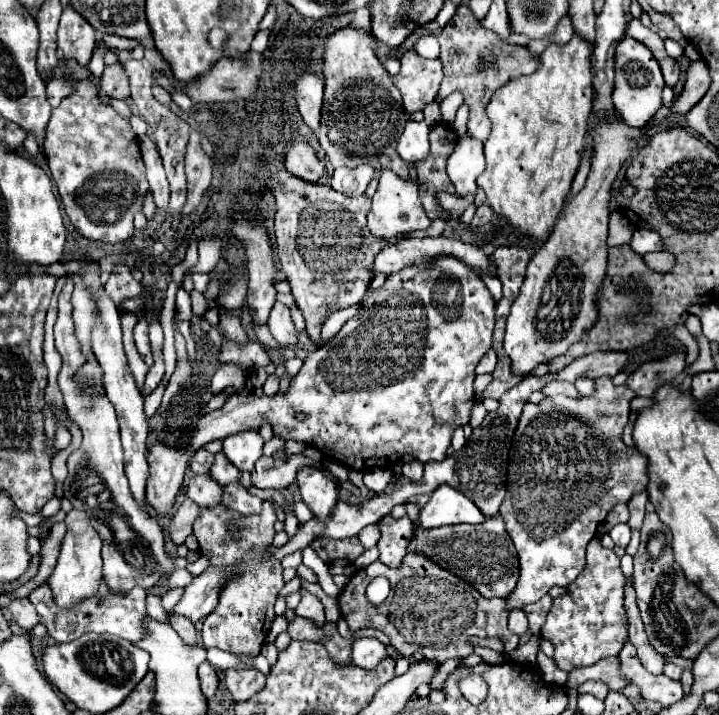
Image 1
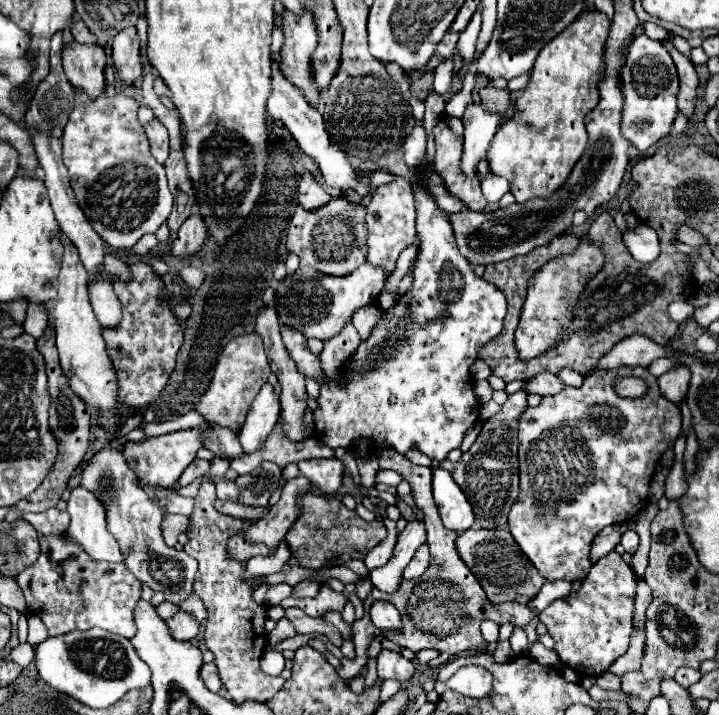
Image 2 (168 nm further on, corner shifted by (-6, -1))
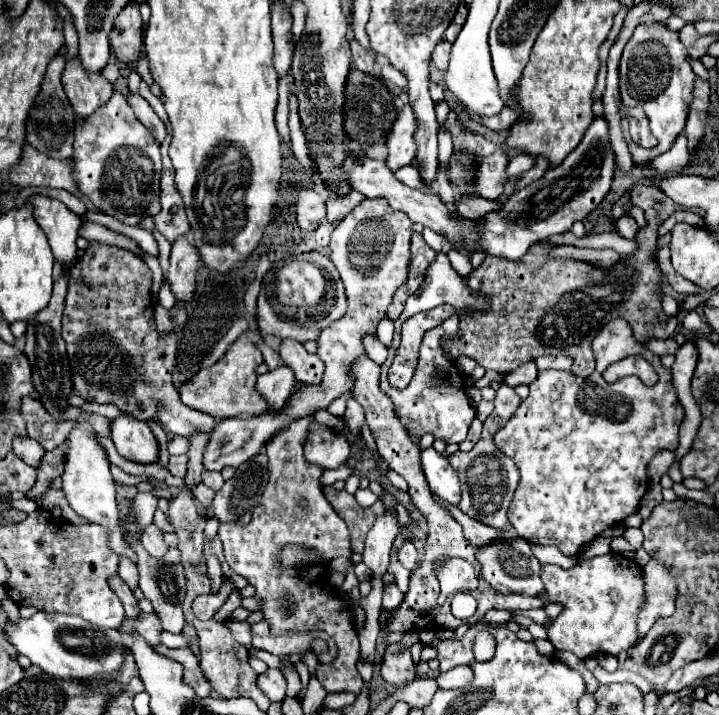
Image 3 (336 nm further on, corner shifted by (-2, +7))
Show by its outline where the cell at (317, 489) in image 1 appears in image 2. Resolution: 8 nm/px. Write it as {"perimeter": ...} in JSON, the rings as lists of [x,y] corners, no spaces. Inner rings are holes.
{"perimeter":[[[338,458],[328,460],[302,460],[298,462],[300,474],[306,476],[312,486],[324,494],[334,494],[342,486],[344,478],[344,464]]]}

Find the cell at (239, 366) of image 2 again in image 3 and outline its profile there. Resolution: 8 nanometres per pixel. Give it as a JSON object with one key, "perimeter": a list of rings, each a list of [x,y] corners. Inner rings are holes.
{"perimeter":[[[248,332],[240,334],[238,340],[230,344],[226,354],[210,368],[202,368],[190,382],[182,384],[178,388],[180,400],[194,410],[206,412],[214,416],[216,420],[224,418],[244,418],[244,416],[254,416],[262,414],[266,410],[264,400],[256,394],[256,368],[262,364],[262,352],[258,346],[248,338]]]}

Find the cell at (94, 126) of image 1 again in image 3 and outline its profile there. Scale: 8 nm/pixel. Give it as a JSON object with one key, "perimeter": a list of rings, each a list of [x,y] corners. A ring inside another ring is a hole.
{"perimeter":[[[114,92],[112,98],[86,118],[76,118],[74,126],[74,154],[72,154],[72,178],[78,184],[80,194],[96,206],[96,212],[110,214],[128,226],[138,226],[146,216],[160,212],[160,144],[138,122],[128,98]]]}

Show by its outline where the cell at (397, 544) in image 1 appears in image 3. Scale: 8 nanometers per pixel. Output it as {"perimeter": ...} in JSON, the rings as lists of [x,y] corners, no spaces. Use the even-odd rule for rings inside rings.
{"perimeter":[[[406,542],[402,548],[400,548],[400,564],[406,568],[406,570],[414,570],[416,564],[418,564],[418,552],[416,552],[416,546],[412,542]]]}

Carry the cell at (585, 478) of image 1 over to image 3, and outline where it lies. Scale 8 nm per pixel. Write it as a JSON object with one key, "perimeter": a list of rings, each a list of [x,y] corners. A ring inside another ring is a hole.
{"perimeter":[[[616,318],[606,324],[592,341],[592,352],[596,370],[588,378],[578,378],[572,372],[560,370],[540,372],[530,384],[530,396],[522,400],[516,414],[494,436],[498,448],[514,458],[520,470],[520,482],[508,508],[508,520],[518,536],[530,544],[556,546],[566,556],[576,556],[606,528],[620,524],[626,516],[638,510],[640,500],[648,490],[648,462],[662,448],[678,448],[678,428],[684,418],[684,410],[670,382],[670,372],[660,364],[656,354],[646,356],[650,366],[660,376],[652,388],[644,386],[638,378],[622,378],[614,384],[604,382],[600,372],[604,372],[610,362],[618,362],[630,354],[646,352],[646,348],[636,342],[624,320]]]}

